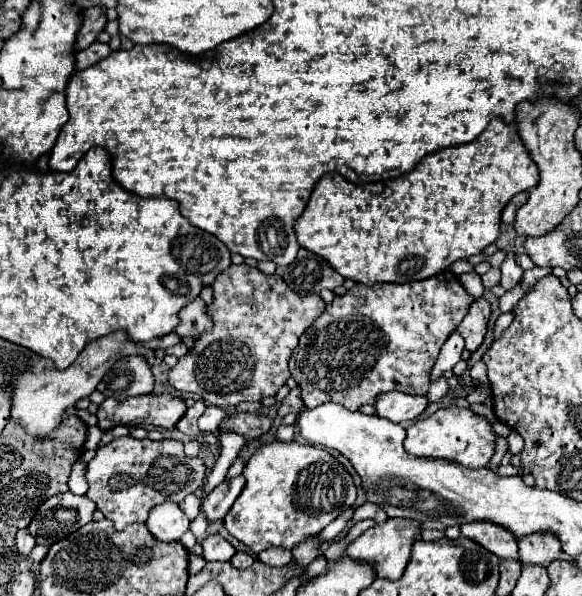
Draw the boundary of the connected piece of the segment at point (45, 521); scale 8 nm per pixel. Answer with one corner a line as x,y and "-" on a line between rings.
71,491
49,497
33,517
29,531
41,545
53,545
65,539
93,519
95,503
85,495
73,495

